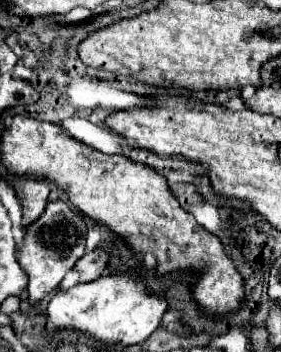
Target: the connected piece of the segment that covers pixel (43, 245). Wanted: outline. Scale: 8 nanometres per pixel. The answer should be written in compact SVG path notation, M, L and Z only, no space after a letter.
M57 198L51 200L43 212L43 216L33 222L23 236L23 246L21 246L21 266L25 268L29 276L29 302L35 304L39 302L45 294L55 290L63 276L75 266L75 262L83 256L85 252L85 236L87 236L87 224L85 216L73 208L73 204Z

